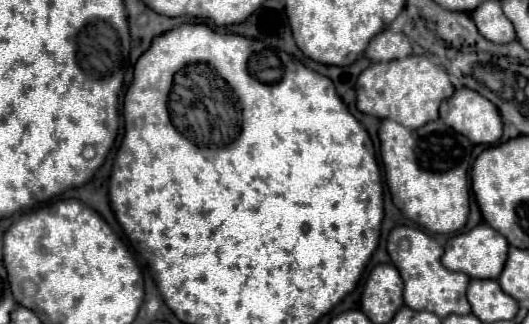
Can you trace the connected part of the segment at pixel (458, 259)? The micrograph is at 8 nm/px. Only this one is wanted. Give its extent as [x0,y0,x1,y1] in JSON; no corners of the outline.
[441,222,509,278]

